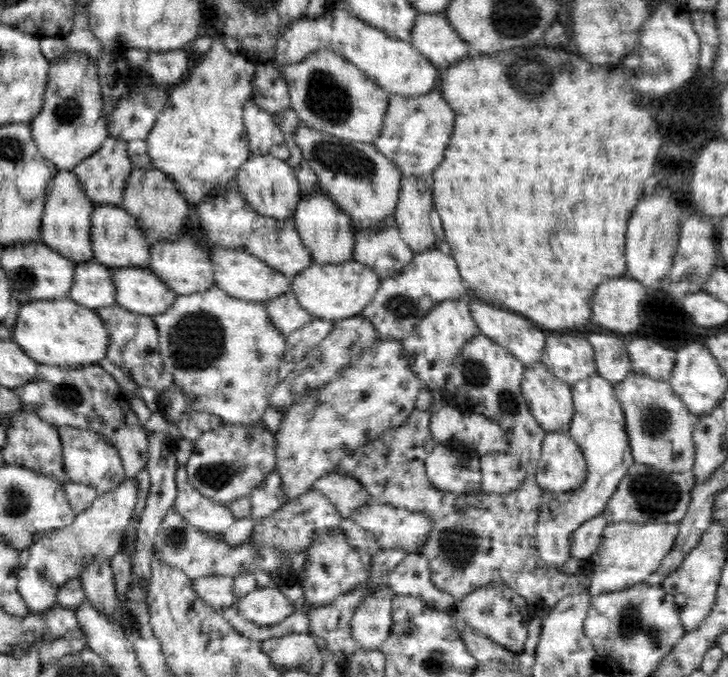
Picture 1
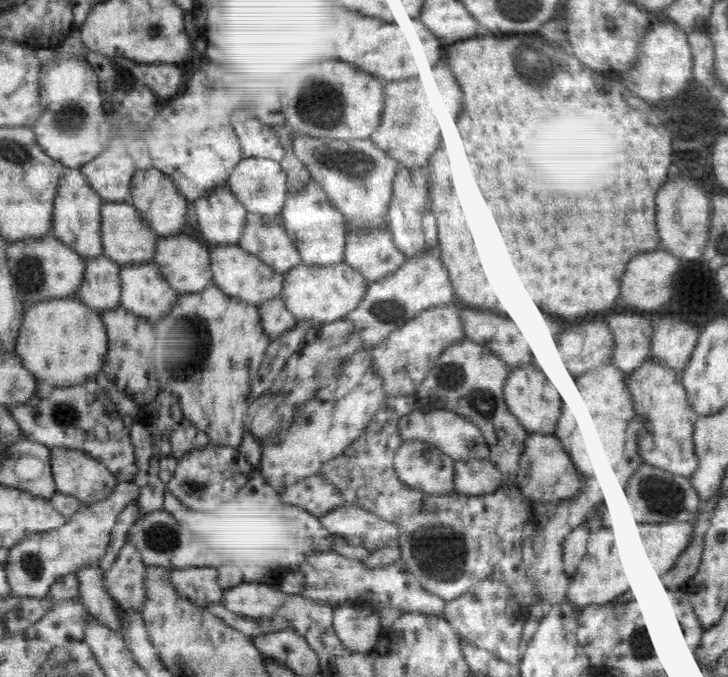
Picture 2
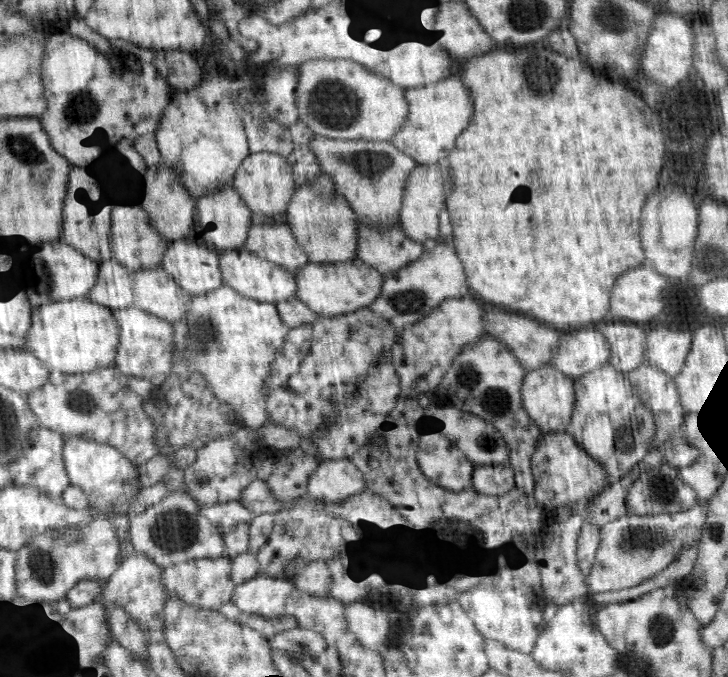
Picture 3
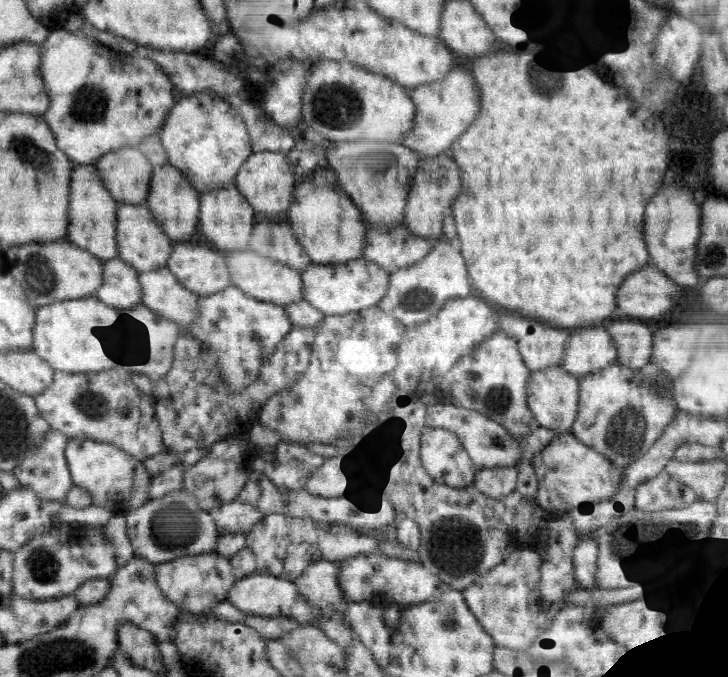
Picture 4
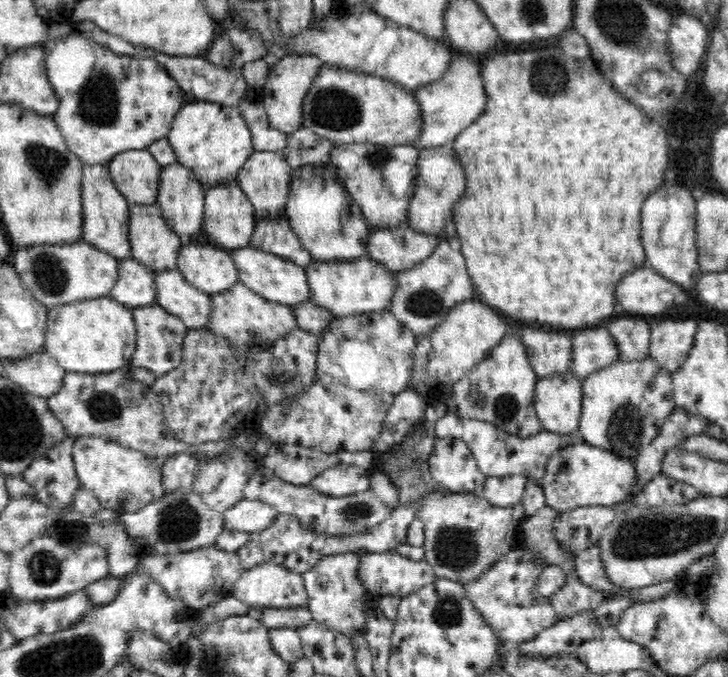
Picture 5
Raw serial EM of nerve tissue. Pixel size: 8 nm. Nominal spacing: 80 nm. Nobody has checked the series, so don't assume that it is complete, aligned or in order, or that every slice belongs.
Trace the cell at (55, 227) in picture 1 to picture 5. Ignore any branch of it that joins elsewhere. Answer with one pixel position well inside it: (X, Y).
(106, 213)

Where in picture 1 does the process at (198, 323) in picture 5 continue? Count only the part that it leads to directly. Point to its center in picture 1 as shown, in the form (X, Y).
(138, 289)

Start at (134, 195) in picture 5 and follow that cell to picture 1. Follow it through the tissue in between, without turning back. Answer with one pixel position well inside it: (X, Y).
(104, 173)

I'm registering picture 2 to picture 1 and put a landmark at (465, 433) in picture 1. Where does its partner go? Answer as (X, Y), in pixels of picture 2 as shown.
(431, 436)

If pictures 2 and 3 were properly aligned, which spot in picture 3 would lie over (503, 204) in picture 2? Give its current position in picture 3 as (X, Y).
(494, 211)

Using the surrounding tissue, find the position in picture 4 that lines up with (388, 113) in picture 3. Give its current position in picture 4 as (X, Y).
(388, 113)

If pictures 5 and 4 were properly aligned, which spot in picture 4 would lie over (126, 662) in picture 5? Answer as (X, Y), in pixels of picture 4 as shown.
(123, 662)

